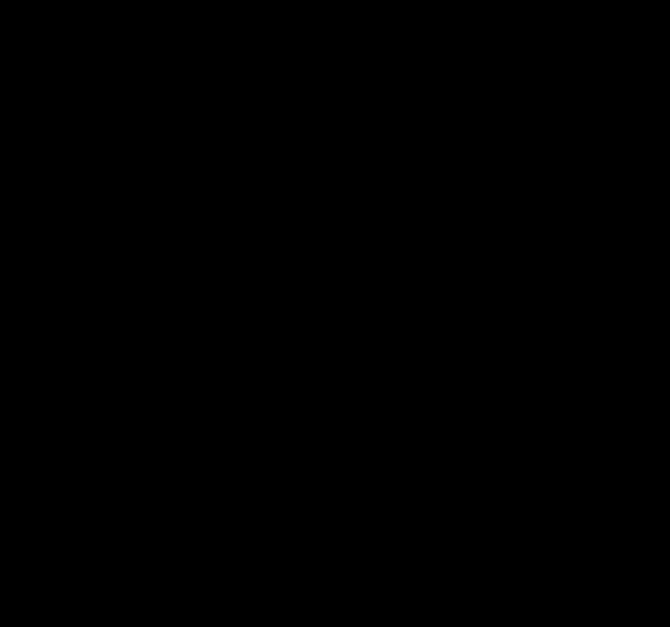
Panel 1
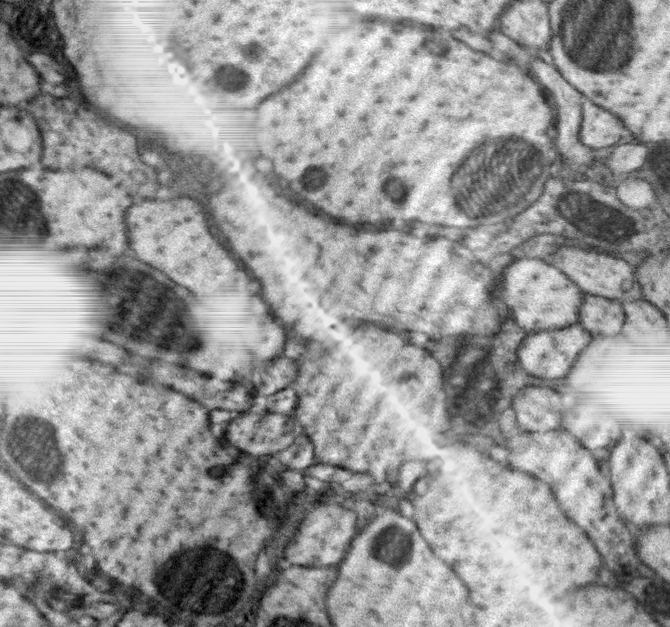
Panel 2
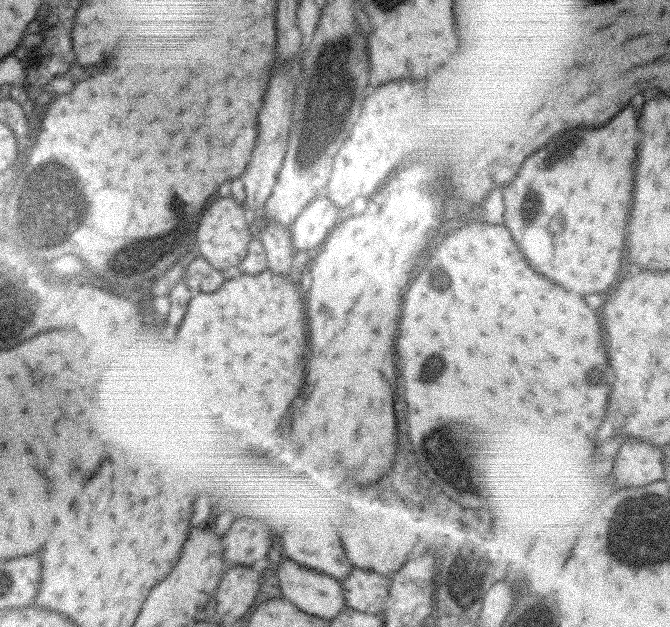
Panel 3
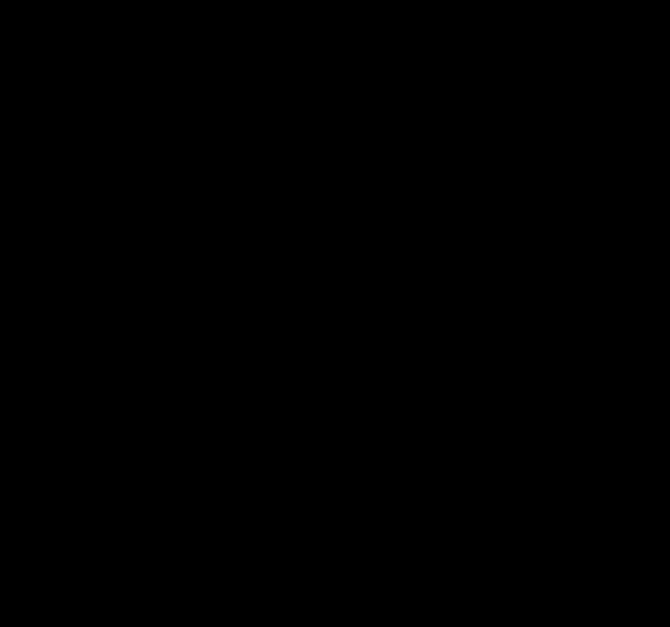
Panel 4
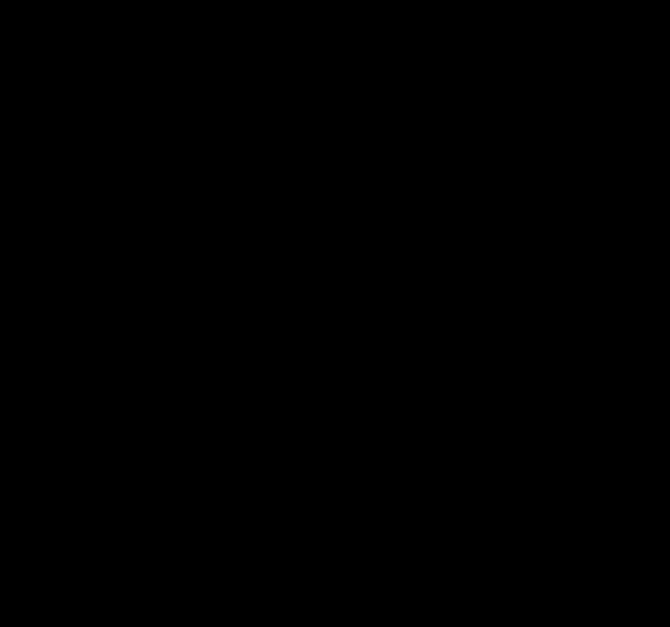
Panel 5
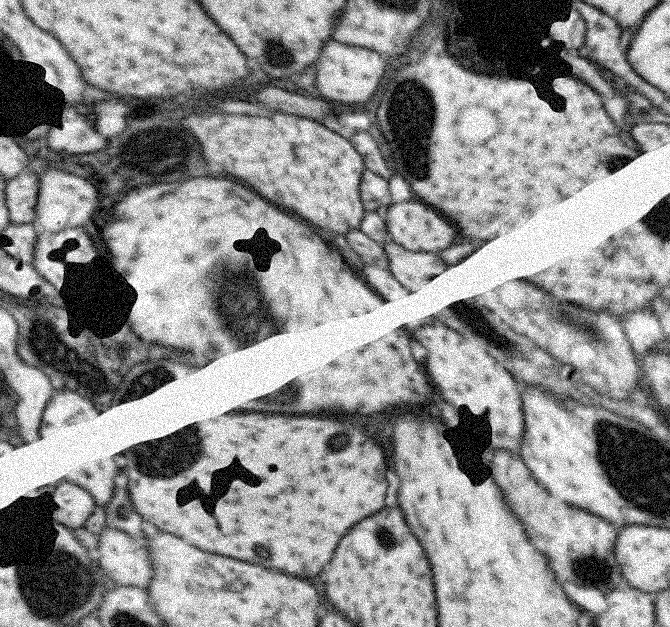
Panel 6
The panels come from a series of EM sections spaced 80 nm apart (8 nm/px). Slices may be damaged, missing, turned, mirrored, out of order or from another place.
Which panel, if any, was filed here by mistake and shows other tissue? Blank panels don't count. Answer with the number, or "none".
none

